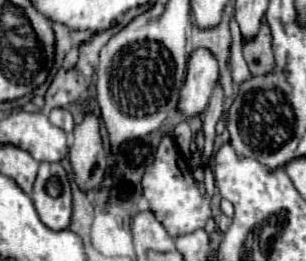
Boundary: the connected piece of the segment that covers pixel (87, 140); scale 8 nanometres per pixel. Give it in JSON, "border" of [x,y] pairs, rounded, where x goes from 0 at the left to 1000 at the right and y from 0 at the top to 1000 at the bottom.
{"border":[[[284,437],[278,460],[239,498],[239,552],[225,567],[245,690],[265,728],[317,720],[343,674],[343,582],[324,521],[324,460]]]}

